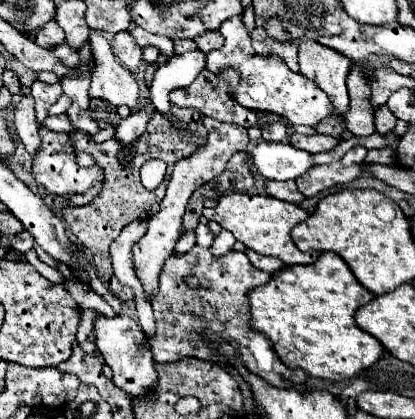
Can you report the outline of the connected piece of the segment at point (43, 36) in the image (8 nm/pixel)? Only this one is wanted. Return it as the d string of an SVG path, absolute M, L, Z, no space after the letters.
M50 20L50 24L42 26L38 32L24 32L24 34L28 34L30 40L34 40L34 44L42 48L52 48L64 42L64 30L54 20Z

